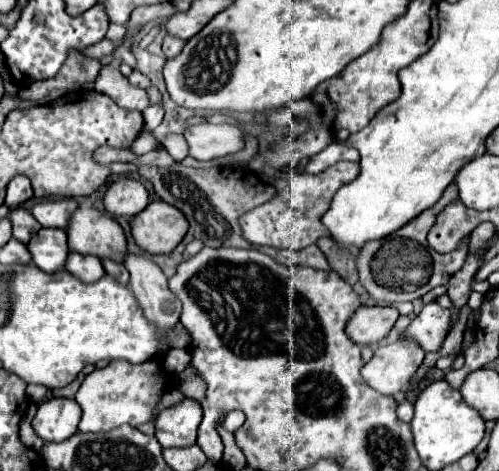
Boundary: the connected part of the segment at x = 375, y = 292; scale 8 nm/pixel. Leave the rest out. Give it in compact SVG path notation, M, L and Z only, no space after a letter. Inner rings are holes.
M451 182L443 196L439 198L439 202L431 208L425 210L423 214L419 214L417 218L413 218L411 222L407 222L405 226L401 226L401 230L381 238L381 240L373 240L367 242L359 254L357 254L357 272L359 272L359 282L363 284L363 288L369 292L371 298L381 300L381 302L411 302L415 298L421 298L423 294L427 294L429 290L433 290L435 286L445 286L449 282L449 278L463 266L465 258L467 258L467 244L463 242L459 246L457 252L453 254L439 254L433 248L429 248L425 236L429 232L429 228L433 226L437 214L453 200L457 200L457 186L455 182ZM373 244L381 244L375 252L373 252Z

